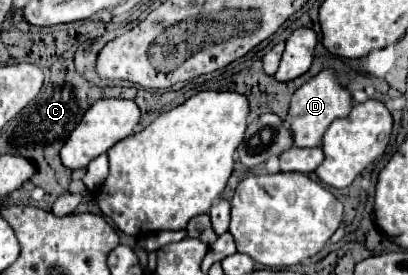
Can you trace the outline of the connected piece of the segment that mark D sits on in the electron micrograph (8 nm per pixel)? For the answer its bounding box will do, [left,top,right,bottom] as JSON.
[288,69,352,147]

